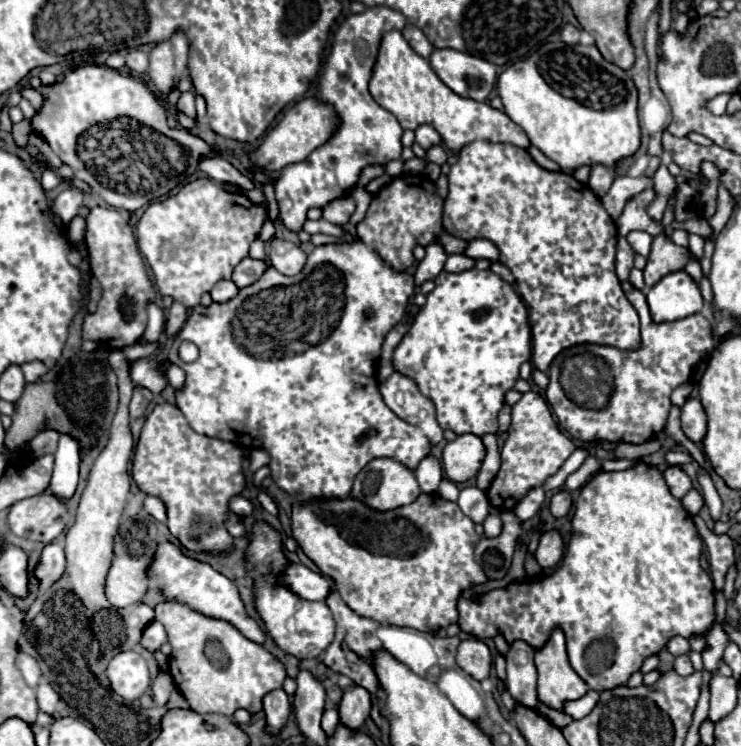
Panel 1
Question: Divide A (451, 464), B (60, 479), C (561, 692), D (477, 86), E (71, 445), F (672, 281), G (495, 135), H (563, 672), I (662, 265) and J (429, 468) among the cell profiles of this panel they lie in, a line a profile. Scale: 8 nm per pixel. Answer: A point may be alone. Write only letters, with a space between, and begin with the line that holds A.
A
B E
C H
D
F
G
I
J

